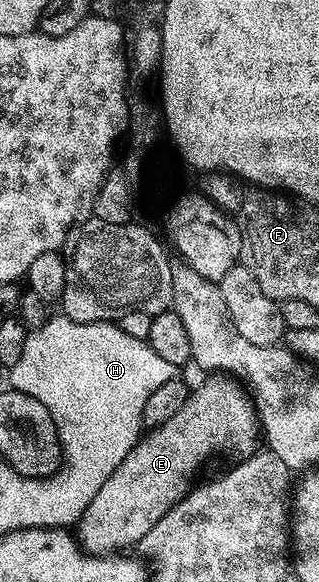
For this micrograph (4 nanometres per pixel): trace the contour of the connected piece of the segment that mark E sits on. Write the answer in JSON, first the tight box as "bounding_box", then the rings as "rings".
{"bounding_box":[76,376,260,555],"rings":[[[206,376],[197,387],[191,389],[190,399],[172,416],[172,420],[160,427],[143,433],[132,452],[120,460],[116,472],[104,480],[100,492],[92,496],[92,504],[84,508],[82,518],[76,523],[76,537],[83,550],[88,554],[108,555],[125,551],[125,546],[137,547],[152,527],[190,493],[195,485],[194,473],[209,458],[230,458],[241,460],[254,453],[260,446],[260,423],[258,411],[254,409],[254,399],[247,387],[233,376]]]}

